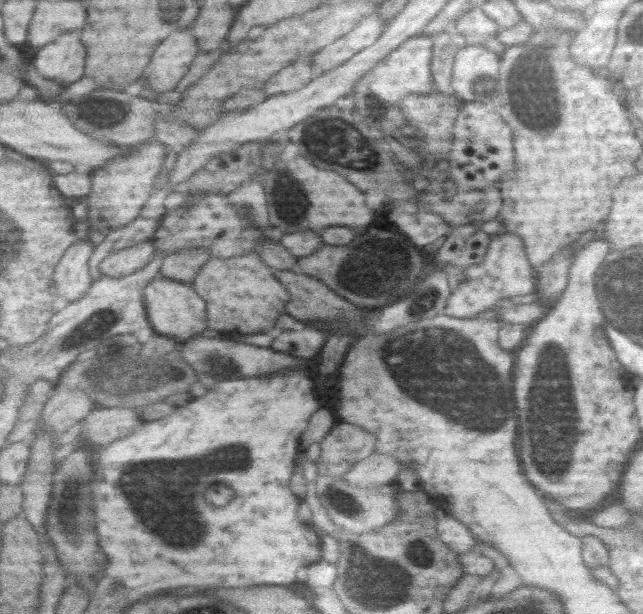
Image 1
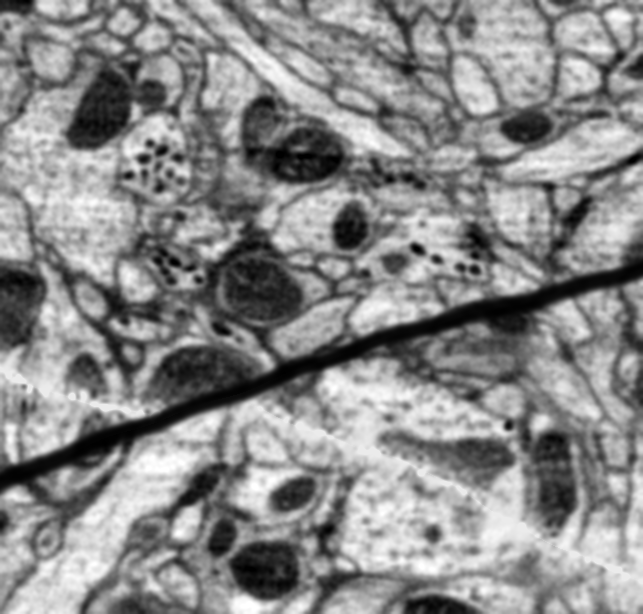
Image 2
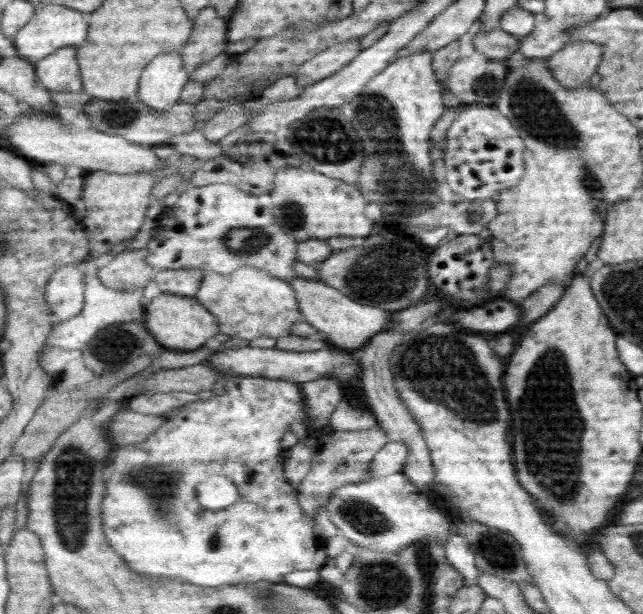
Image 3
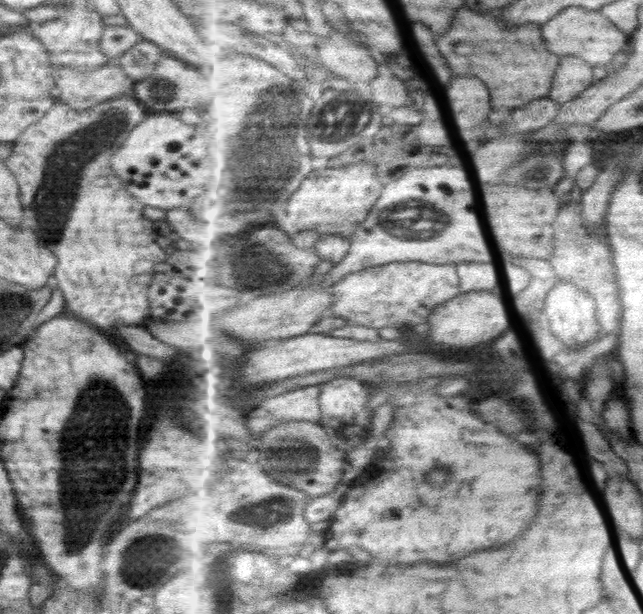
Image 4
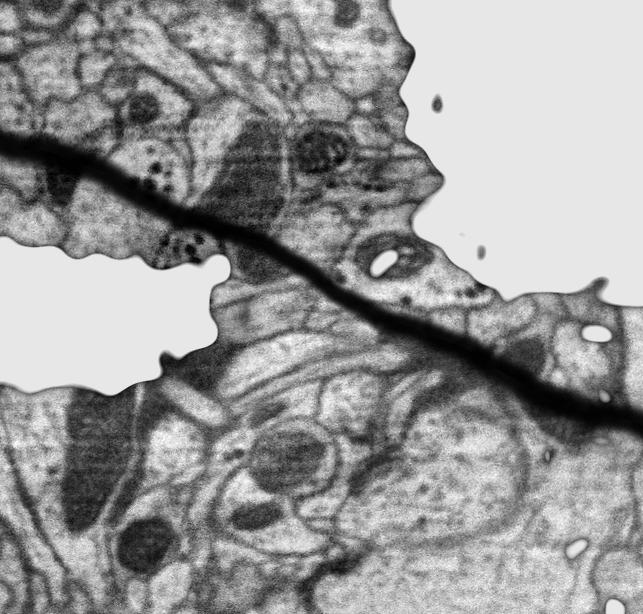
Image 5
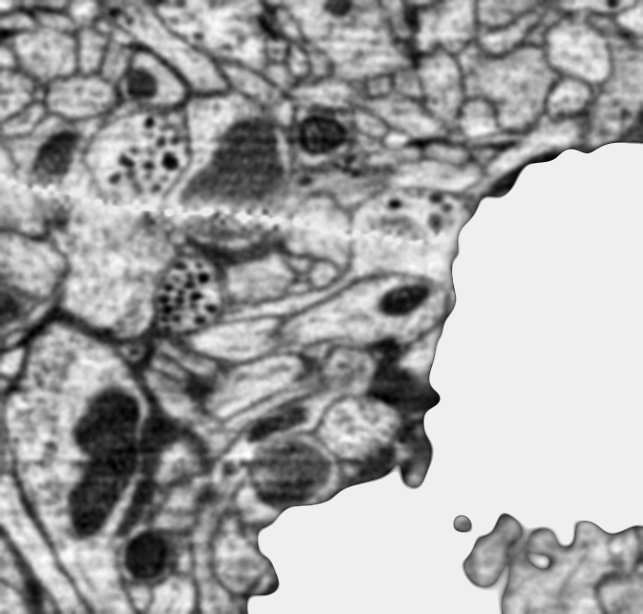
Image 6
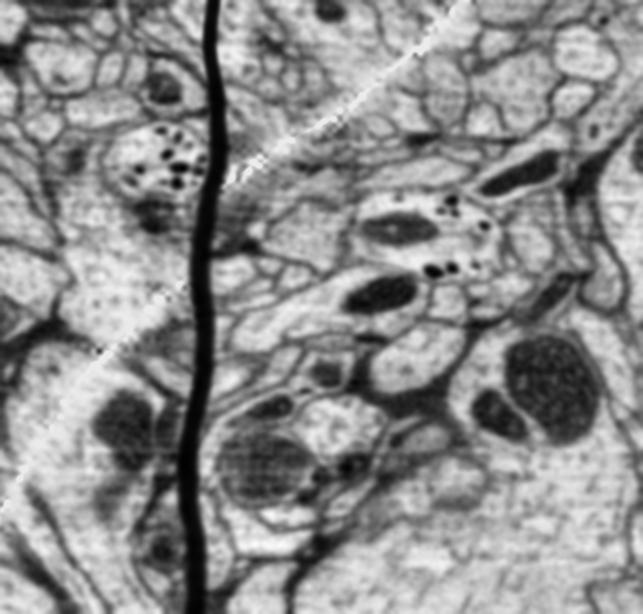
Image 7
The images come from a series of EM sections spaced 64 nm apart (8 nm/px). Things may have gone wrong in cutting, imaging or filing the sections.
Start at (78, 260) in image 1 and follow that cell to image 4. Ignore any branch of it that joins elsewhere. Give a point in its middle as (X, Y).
(572, 315)

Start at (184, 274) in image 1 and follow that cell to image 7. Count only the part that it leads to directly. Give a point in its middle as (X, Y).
(449, 303)

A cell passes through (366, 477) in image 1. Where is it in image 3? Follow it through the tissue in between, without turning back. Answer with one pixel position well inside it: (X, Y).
(389, 461)

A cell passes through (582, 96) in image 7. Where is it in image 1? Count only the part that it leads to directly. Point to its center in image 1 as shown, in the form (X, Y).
(63, 61)

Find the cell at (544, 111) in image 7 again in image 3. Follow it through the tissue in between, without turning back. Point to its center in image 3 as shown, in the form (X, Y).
(132, 27)

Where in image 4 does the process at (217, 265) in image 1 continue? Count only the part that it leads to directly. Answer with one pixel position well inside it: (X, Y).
(390, 295)

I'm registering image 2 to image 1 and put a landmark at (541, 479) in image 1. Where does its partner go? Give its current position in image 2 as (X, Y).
(103, 459)

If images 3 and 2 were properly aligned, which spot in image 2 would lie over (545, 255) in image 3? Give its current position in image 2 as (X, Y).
(91, 264)

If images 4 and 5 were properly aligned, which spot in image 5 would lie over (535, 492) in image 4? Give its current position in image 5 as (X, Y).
(529, 484)

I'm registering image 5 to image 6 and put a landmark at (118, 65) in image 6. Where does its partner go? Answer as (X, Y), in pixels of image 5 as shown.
(118, 90)

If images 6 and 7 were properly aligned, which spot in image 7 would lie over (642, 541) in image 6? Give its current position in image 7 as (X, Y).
(630, 536)

